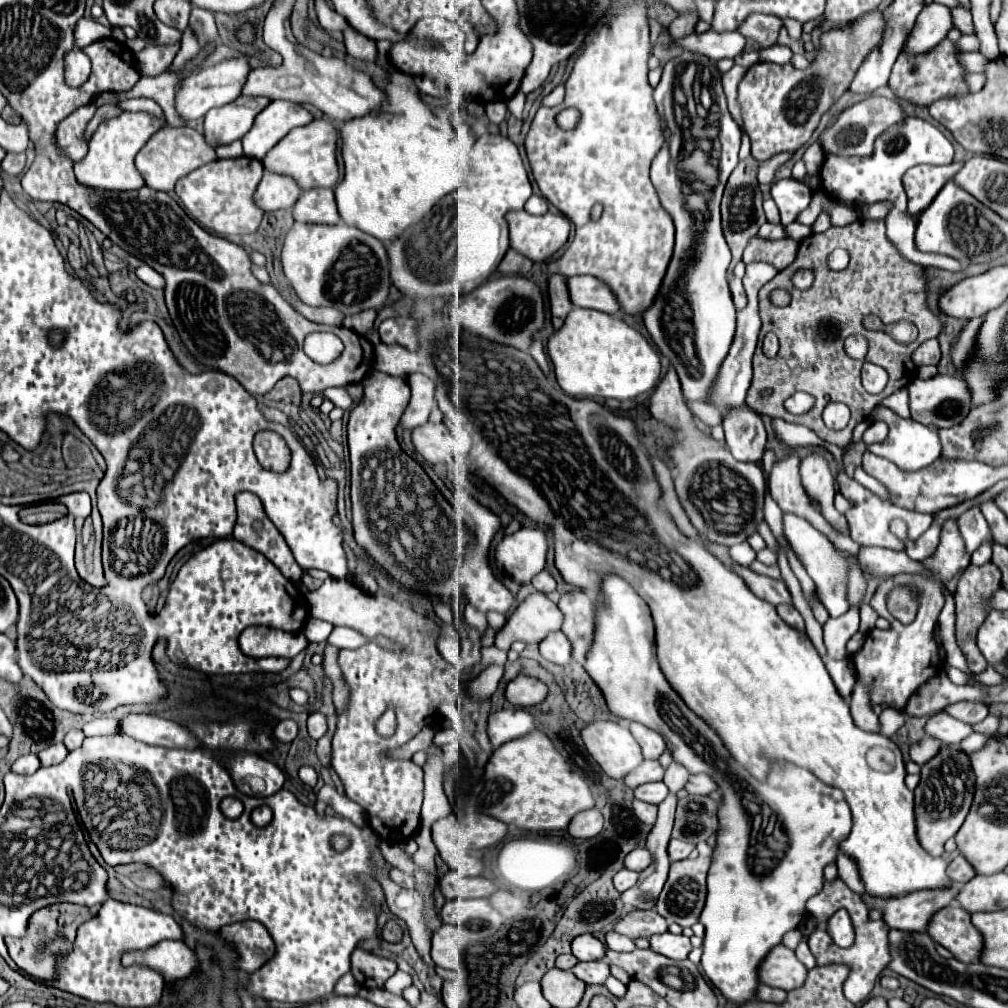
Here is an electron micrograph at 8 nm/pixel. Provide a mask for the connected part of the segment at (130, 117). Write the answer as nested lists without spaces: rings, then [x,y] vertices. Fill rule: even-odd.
[[[123,112],[117,118],[105,120],[89,138],[87,156],[75,164],[75,176],[81,184],[103,190],[139,190],[145,186],[139,170],[135,168],[135,156],[141,146],[163,126],[165,120],[147,112]]]

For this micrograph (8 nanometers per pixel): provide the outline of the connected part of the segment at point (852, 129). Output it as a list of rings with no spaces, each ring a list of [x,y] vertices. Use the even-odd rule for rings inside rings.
[[[869,96],[863,102],[843,110],[833,126],[825,128],[819,136],[819,144],[823,148],[823,154],[835,154],[835,156],[867,156],[873,152],[873,140],[887,130],[891,124],[897,124],[905,118],[901,106],[897,100],[887,100],[883,96]]]

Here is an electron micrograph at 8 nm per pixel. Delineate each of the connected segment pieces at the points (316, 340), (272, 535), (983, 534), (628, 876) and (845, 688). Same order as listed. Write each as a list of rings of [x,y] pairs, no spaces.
[[[309,334],[305,338],[305,354],[319,364],[333,362],[343,352],[343,342],[335,334]]]
[[[239,492],[235,496],[235,500],[237,500],[237,524],[235,524],[235,530],[233,530],[233,538],[247,544],[247,546],[251,546],[253,550],[261,552],[267,560],[273,562],[287,579],[300,581],[303,570],[295,561],[285,538],[281,536],[281,532],[277,532],[273,522],[267,518],[267,514],[261,506],[261,500],[251,492]]]
[[[979,504],[971,506],[967,512],[961,514],[959,518],[959,530],[967,542],[967,552],[971,554],[975,548],[979,548],[979,544],[985,540],[985,538],[991,538],[991,530],[985,522],[985,516],[981,514],[981,508]]]
[[[623,868],[623,870],[619,870],[619,872],[615,874],[613,884],[615,884],[615,888],[617,888],[619,892],[625,892],[627,888],[631,888],[631,886],[635,886],[635,884],[637,884],[637,878],[639,878],[639,874],[637,874],[637,872]]]
[[[845,658],[845,660],[827,660],[825,666],[831,674],[831,680],[833,680],[837,692],[845,700],[849,700],[851,692],[853,692],[853,686],[855,686],[855,670],[851,666],[851,660],[849,658]]]

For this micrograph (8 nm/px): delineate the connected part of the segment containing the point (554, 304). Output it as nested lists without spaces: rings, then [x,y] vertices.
[[[549,274],[547,290],[549,290],[549,302],[551,302],[551,324],[557,330],[563,326],[565,316],[573,308],[567,292],[567,278],[561,274]]]

